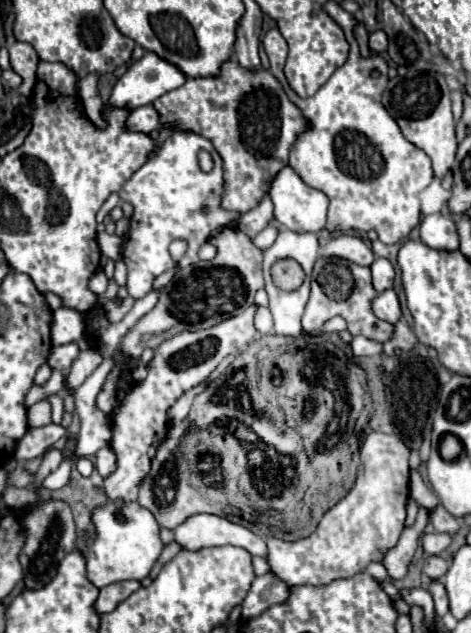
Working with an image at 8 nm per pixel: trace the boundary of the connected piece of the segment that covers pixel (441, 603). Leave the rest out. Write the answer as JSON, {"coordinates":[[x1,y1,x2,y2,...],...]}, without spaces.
{"coordinates":[[432,581,430,589,428,589,434,597,434,603,436,603,436,613,440,617,444,617,448,613,448,595,446,595,446,589,442,585,442,581]]}

